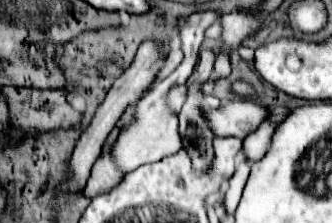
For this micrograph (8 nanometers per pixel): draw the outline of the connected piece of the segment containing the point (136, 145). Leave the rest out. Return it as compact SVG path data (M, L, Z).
M191 21L191 25L185 25L181 29L181 49L185 53L185 59L183 63L169 75L165 77L161 83L157 83L153 87L153 91L143 99L139 101L137 105L137 111L133 115L133 121L121 129L117 141L113 143L111 147L111 155L113 155L113 161L115 165L119 167L121 173L129 173L137 167L141 167L143 163L155 163L163 157L167 157L169 153L175 153L177 149L181 149L181 135L177 131L179 123L177 123L177 117L173 117L167 107L165 107L165 95L167 91L173 87L173 85L181 85L189 79L189 75L193 73L193 67L195 67L195 61L197 61L197 53L199 53L199 47L203 43L203 31L205 31L205 25L203 23L195 23Z

